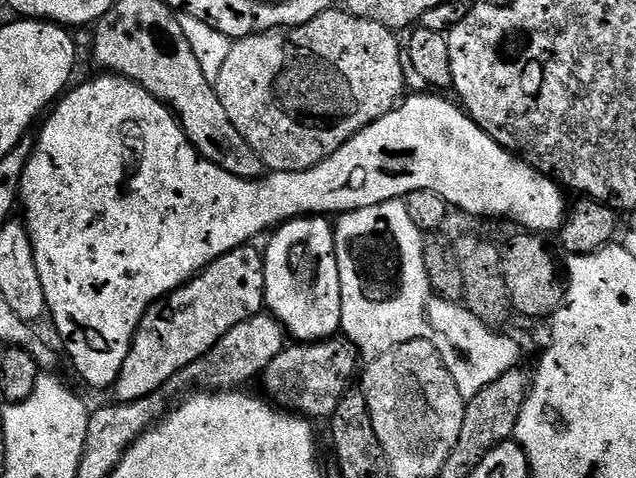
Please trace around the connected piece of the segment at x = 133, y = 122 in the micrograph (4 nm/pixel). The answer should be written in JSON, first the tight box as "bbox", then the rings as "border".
{"bbox":[20,72,568,387],"border":[[[102,72],[99,75],[99,78],[94,78],[91,82],[82,82],[78,87],[75,85],[73,88],[67,89],[57,99],[56,105],[49,111],[50,119],[46,123],[44,123],[45,121],[41,123],[42,131],[36,134],[34,149],[30,152],[28,164],[20,172],[20,202],[26,205],[24,225],[30,231],[30,243],[34,249],[36,272],[40,272],[40,284],[44,284],[48,318],[49,321],[54,321],[54,326],[58,329],[59,336],[62,337],[62,346],[66,349],[66,354],[70,357],[75,372],[90,386],[113,387],[114,381],[120,376],[120,368],[128,356],[128,348],[132,344],[136,328],[140,324],[144,312],[153,302],[170,294],[177,286],[189,282],[208,263],[232,252],[238,246],[253,243],[257,234],[264,233],[263,235],[265,235],[281,226],[283,222],[290,222],[293,218],[341,216],[360,208],[372,208],[381,202],[405,199],[406,195],[412,192],[427,190],[436,192],[436,196],[440,196],[446,201],[447,207],[454,209],[455,206],[456,209],[463,210],[466,214],[479,214],[482,218],[510,217],[523,231],[537,232],[542,236],[547,236],[546,234],[552,233],[553,230],[554,233],[561,231],[566,221],[568,201],[566,202],[565,196],[567,197],[567,195],[564,193],[563,187],[559,186],[554,179],[546,177],[545,174],[541,174],[539,170],[534,169],[521,158],[505,150],[496,140],[492,140],[492,136],[483,132],[461,105],[455,104],[453,101],[451,101],[452,103],[445,102],[442,96],[434,92],[414,95],[411,93],[409,97],[399,102],[392,112],[388,112],[380,120],[368,124],[359,134],[352,135],[343,146],[336,148],[336,152],[332,152],[332,156],[320,160],[320,164],[316,164],[312,168],[300,172],[270,172],[261,178],[251,180],[232,176],[232,172],[228,172],[217,166],[216,163],[202,157],[197,148],[186,139],[186,133],[183,132],[182,125],[174,117],[172,111],[163,102],[158,102],[153,98],[143,86],[120,74]]]}

